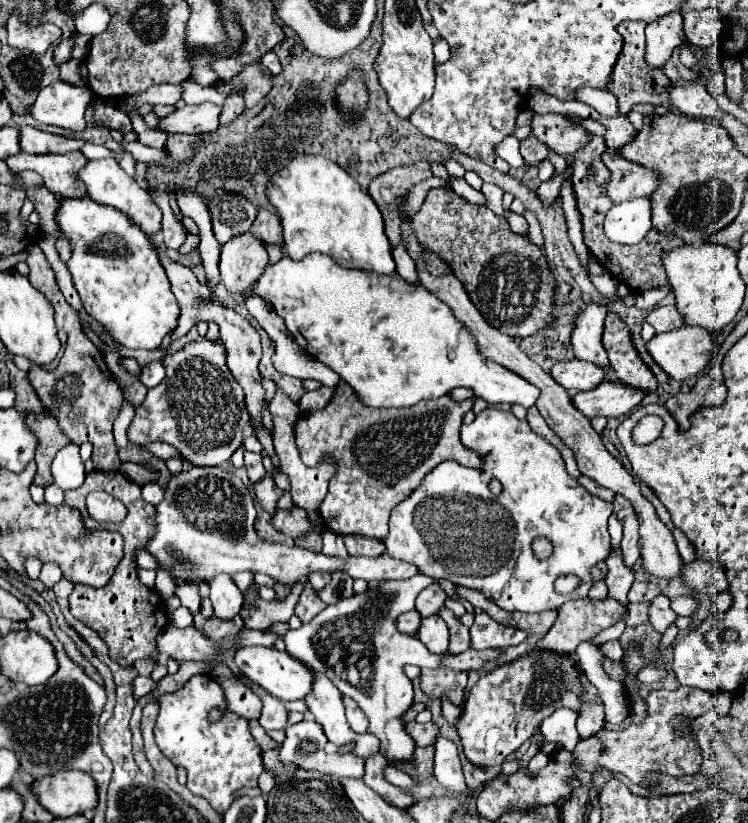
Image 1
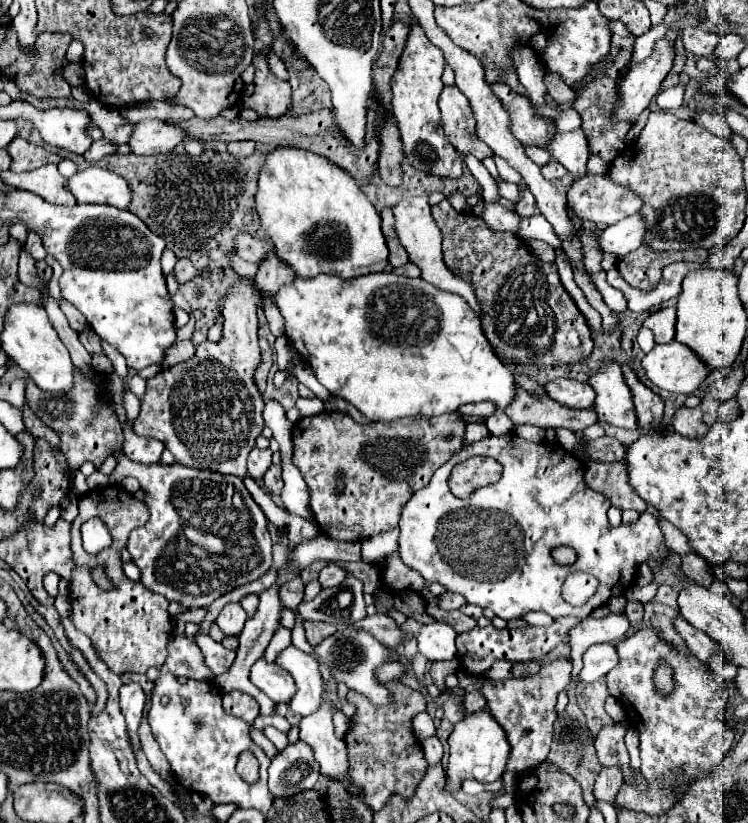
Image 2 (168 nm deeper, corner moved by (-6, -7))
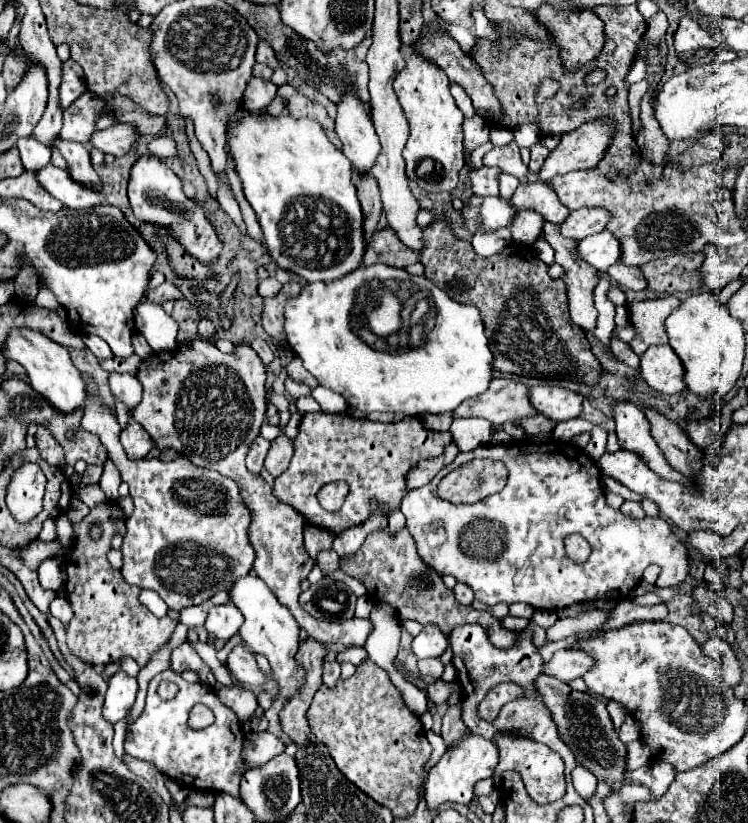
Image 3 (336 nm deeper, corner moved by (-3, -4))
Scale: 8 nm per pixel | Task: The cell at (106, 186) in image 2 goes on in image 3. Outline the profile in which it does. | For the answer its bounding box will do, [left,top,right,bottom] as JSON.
[37,164,103,208]

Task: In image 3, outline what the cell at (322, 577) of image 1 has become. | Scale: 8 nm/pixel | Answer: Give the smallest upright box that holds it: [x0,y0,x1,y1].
[315,550,339,572]

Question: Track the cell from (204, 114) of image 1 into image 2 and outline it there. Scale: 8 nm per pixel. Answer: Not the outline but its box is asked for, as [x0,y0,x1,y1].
[130,119,184,155]

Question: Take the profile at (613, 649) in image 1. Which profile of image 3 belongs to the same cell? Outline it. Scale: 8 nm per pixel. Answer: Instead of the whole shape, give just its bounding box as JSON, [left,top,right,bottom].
[543,650,593,682]

